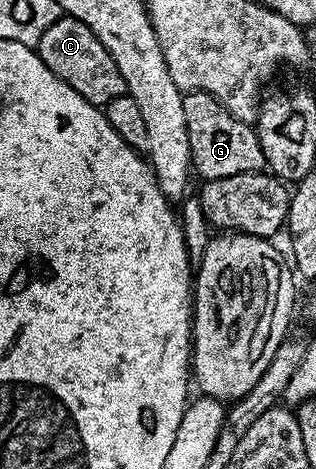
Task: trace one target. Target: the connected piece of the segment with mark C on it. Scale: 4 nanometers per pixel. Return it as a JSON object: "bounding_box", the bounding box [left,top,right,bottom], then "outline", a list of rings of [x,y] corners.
{"bounding_box":[35,16,125,108],"outline":[[[59,16],[49,25],[47,32],[43,32],[35,49],[43,64],[47,64],[55,76],[75,88],[75,92],[79,92],[79,96],[86,98],[92,106],[104,108],[108,102],[115,100],[115,96],[125,93],[125,81],[115,60],[111,60],[111,52],[99,44],[99,36],[95,36],[83,20]]]}

